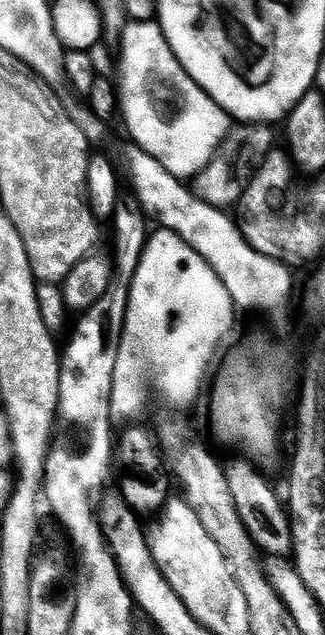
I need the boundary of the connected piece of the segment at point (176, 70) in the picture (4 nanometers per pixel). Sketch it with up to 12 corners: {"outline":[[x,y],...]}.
{"outline":[[162,27],[118,46],[118,109],[141,154],[194,179],[233,128]]}

